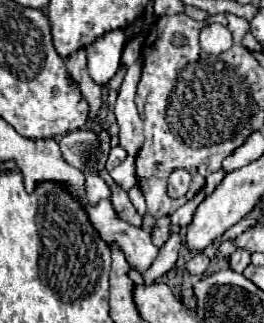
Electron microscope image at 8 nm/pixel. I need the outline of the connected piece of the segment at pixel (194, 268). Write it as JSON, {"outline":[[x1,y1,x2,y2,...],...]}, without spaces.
{"outline":[[199,252,199,254,195,254,195,256,187,262,187,272,193,274,193,276,203,276,205,270,207,270,207,266,209,266,209,262,211,262,209,256,203,254,203,252]]}

